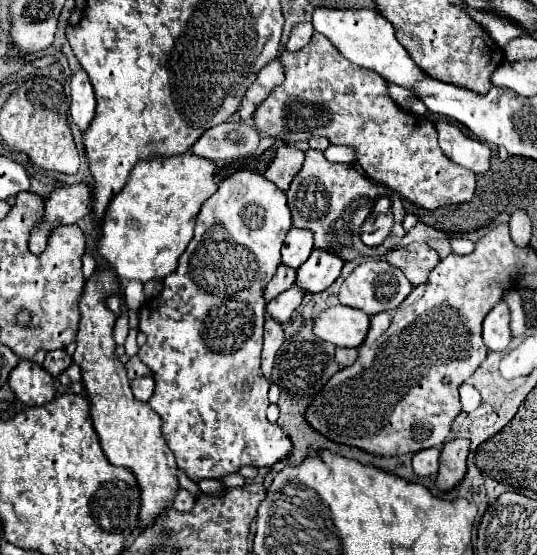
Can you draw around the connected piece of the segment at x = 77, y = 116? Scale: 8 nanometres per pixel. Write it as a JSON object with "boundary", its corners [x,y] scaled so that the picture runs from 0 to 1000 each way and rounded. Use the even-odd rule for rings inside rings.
{"boundary":[[[151,124],[143,132],[136,132],[132,139],[132,214],[136,222],[151,232],[162,236],[162,229],[169,225],[173,211],[177,211],[177,168],[173,157],[166,150],[162,132]]]}

